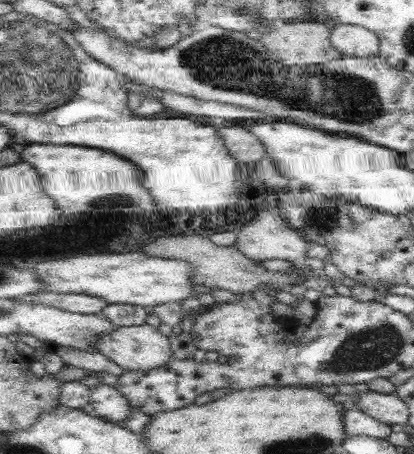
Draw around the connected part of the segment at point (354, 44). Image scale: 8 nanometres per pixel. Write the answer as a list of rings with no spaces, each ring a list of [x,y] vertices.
[[[335,24],[330,27],[332,48],[348,58],[372,58],[379,56],[376,35],[360,25]]]

